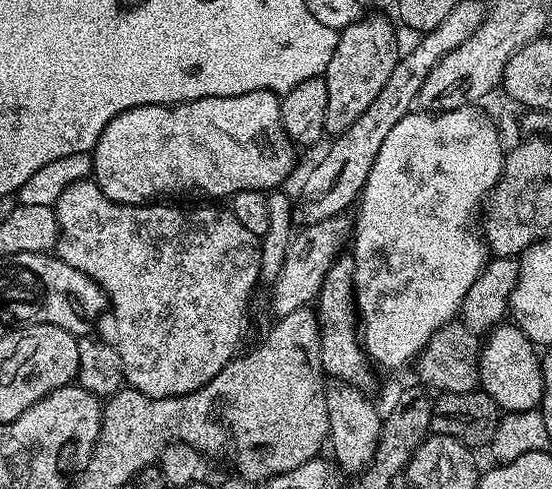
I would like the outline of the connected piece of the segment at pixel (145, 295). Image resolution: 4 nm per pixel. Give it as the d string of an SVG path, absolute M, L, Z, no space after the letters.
M84 180L77 184L69 184L65 192L55 201L53 207L55 219L59 225L59 238L55 241L53 250L58 258L65 260L69 268L77 268L85 276L89 276L103 290L103 295L107 297L109 303L109 315L115 321L115 338L113 345L115 351L121 356L123 365L123 377L126 385L132 390L139 390L147 394L150 398L176 398L182 394L193 394L209 384L225 364L229 364L231 359L236 357L240 349L239 337L243 334L243 317L247 314L247 301L251 298L251 289L255 286L255 281L260 281L261 275L261 245L260 235L249 232L237 216L231 214L230 209L221 207L219 204L207 204L211 206L195 206L192 210L182 210L179 206L159 206L163 204L144 204L141 206L130 206L109 200L105 192L93 180Z

